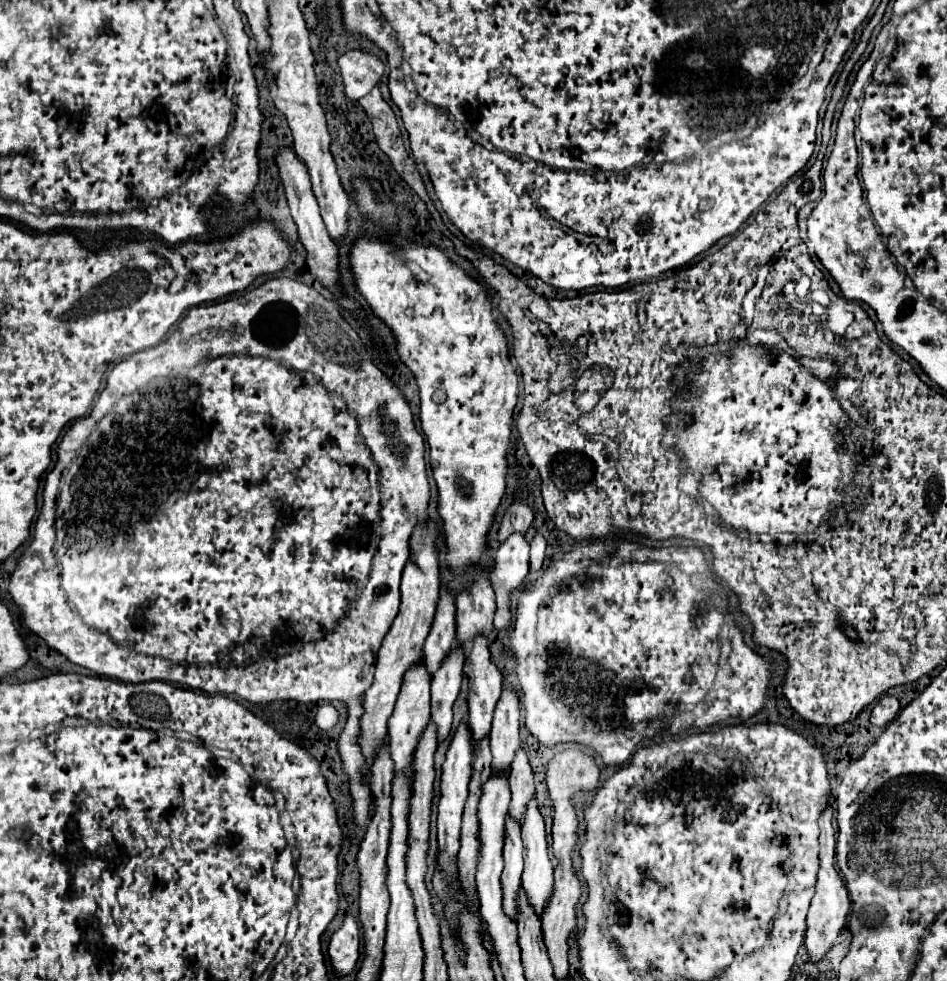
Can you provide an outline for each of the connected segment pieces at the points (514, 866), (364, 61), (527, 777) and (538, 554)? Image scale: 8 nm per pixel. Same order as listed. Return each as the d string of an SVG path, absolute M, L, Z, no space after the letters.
M506 815L504 827L504 871L502 871L502 889L504 889L504 911L516 921L516 893L520 887L522 875L522 839L520 823Z
M350 49L340 57L340 69L346 85L346 95L360 99L376 87L384 75L384 63L368 51Z
M520 747L516 751L516 757L512 761L512 773L510 773L510 789L512 789L512 801L510 801L510 815L518 821L522 819L524 805L534 795L534 775L528 761L526 751Z
M536 533L530 543L530 573L540 571L544 561L544 551L546 551L546 539L540 533Z

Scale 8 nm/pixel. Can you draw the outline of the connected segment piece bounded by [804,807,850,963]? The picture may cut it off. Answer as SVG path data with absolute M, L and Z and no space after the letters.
M828 807L824 813L822 813L822 819L820 819L820 871L818 871L818 881L816 881L816 895L812 899L812 905L810 905L810 911L808 911L808 929L806 929L806 941L804 941L804 947L808 951L808 957L810 961L818 963L822 961L828 951L832 949L836 937L842 933L842 929L846 927L846 919L848 919L848 891L846 891L846 885L842 883L840 875L836 873L834 869L834 829L832 829L832 807Z

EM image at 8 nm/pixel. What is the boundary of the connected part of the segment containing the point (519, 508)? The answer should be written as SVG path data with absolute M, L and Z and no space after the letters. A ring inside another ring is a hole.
M514 501L502 517L502 523L498 529L498 541L504 543L506 537L512 533L526 533L528 527L532 525L532 519L534 519L532 509L526 503Z

